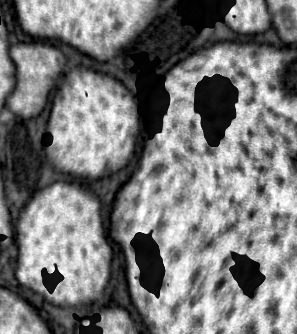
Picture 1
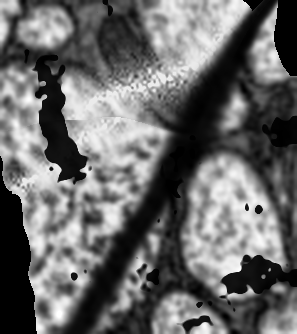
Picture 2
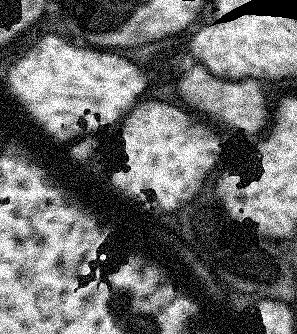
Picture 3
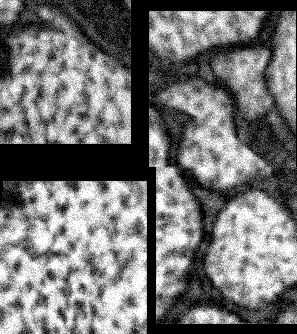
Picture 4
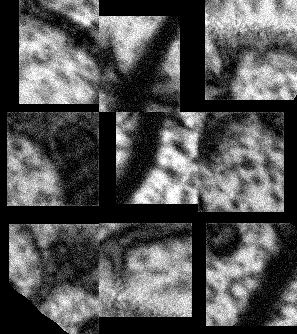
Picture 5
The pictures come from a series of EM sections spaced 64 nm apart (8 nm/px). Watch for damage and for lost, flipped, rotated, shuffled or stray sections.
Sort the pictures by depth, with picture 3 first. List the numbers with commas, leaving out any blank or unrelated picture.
3, 1, 5, 4, 2

